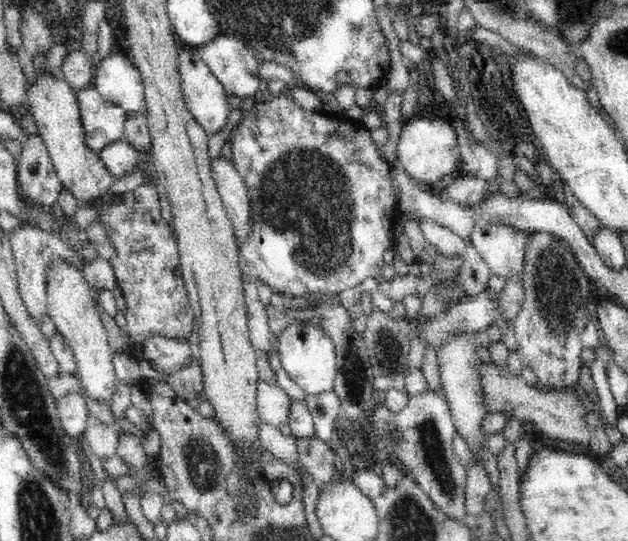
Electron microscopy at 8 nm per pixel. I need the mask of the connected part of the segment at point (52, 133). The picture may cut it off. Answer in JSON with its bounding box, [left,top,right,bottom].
[28,73,115,212]

